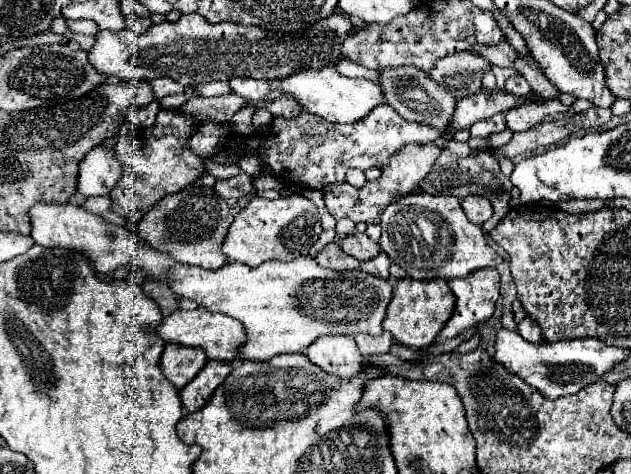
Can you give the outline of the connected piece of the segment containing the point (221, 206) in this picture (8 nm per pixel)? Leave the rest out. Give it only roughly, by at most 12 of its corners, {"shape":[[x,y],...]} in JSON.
{"shape":[[191,184],[137,224],[155,250],[217,270],[231,206]]}

